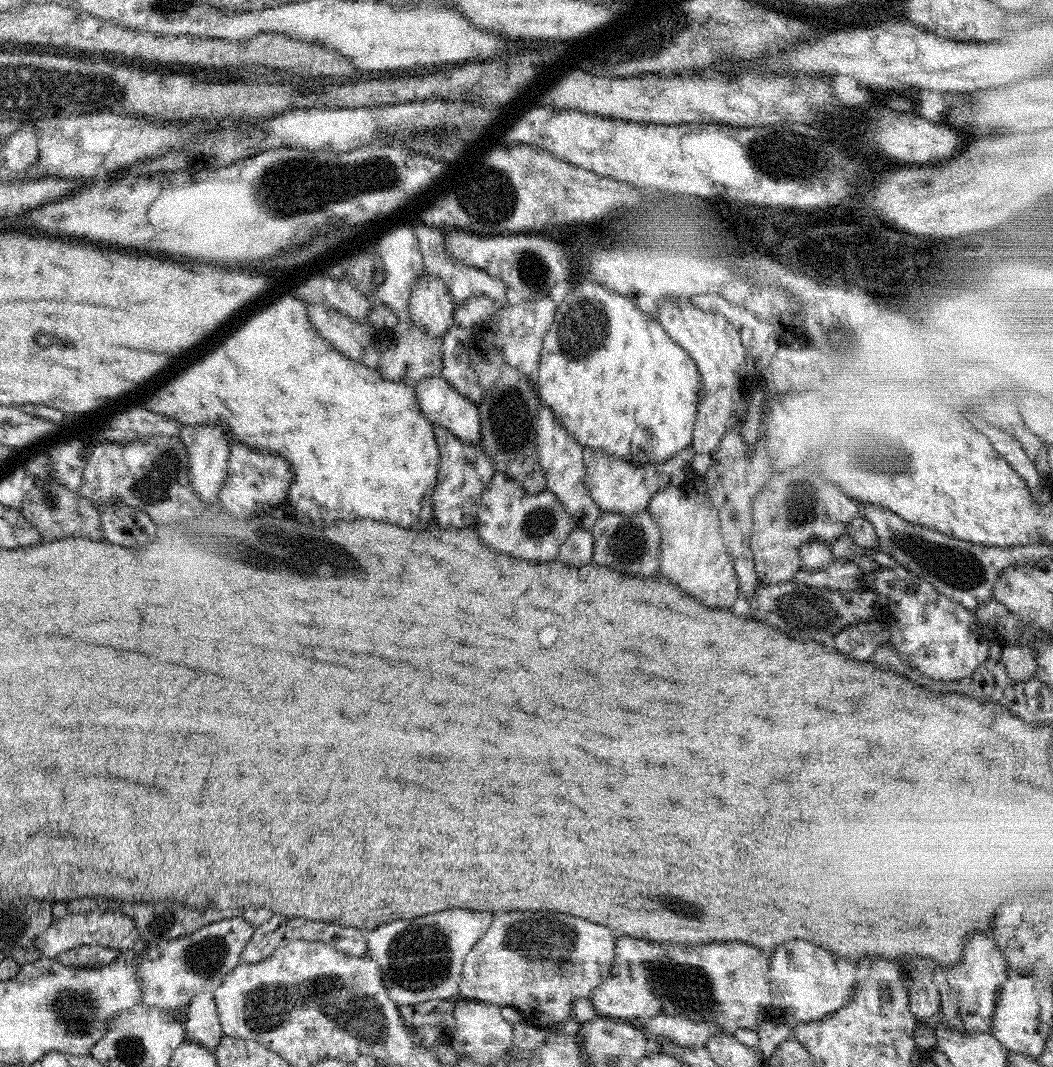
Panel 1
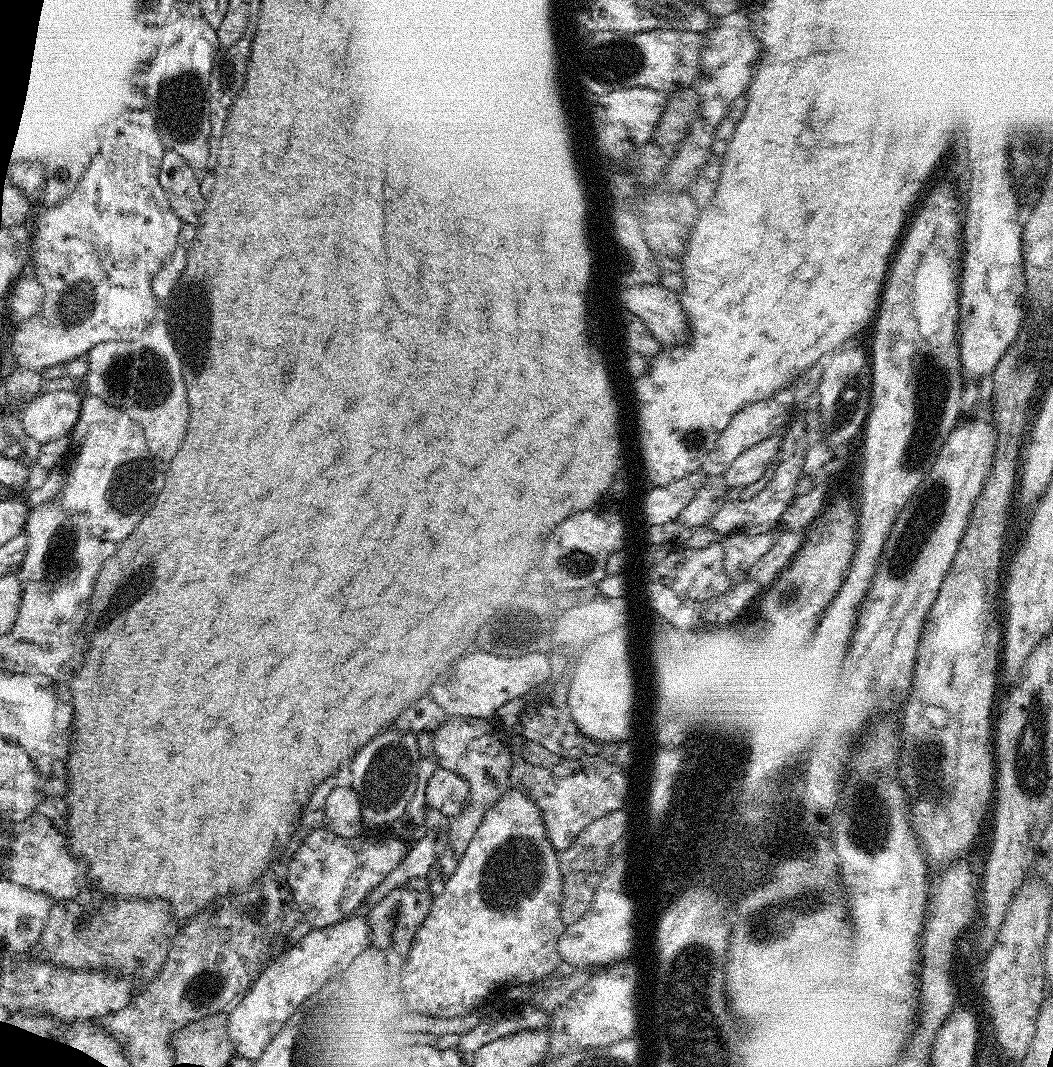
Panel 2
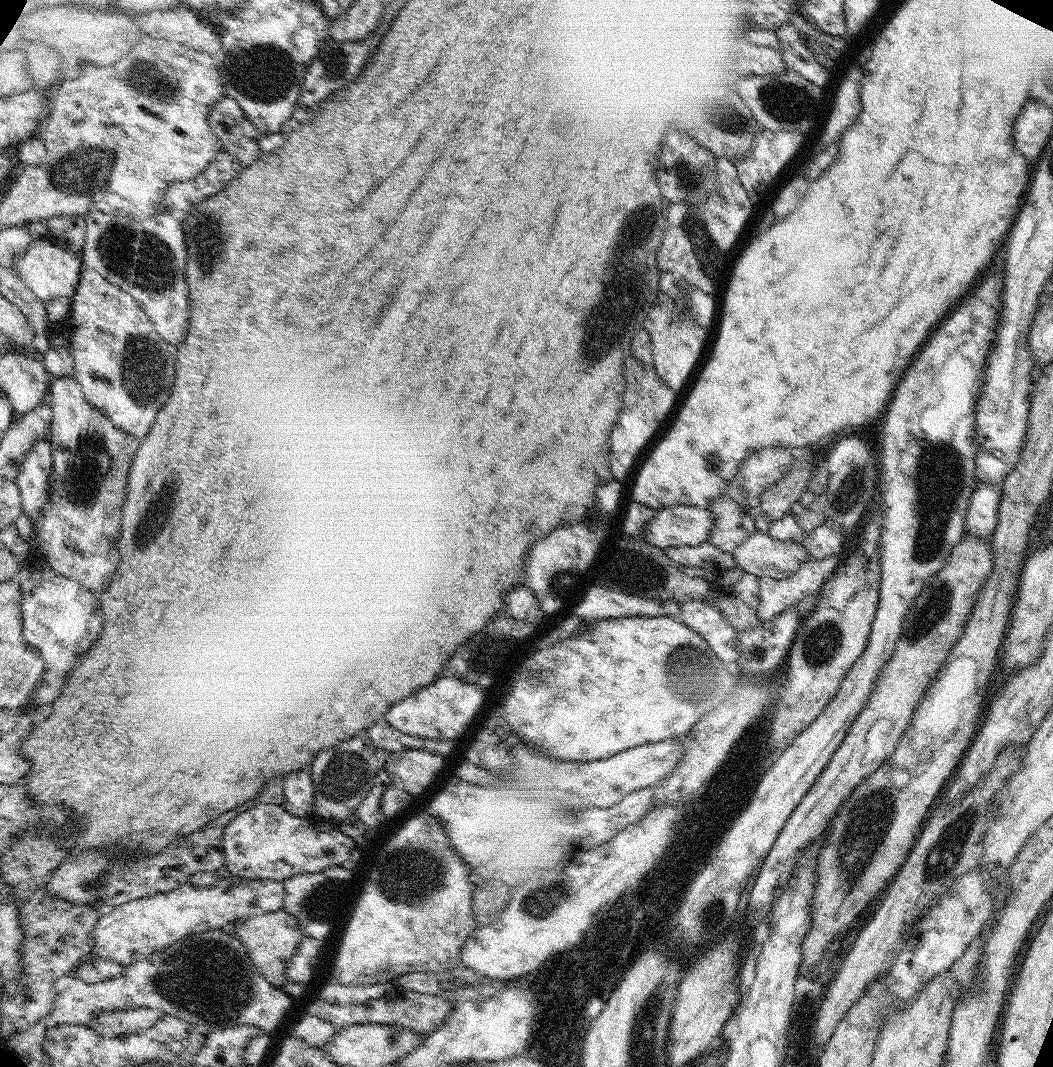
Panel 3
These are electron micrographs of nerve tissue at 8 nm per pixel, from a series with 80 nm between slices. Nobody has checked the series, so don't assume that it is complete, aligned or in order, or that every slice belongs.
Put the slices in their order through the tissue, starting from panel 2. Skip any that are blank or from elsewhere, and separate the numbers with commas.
2, 3, 1

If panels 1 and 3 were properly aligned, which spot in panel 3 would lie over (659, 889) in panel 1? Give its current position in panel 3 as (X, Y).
(171, 511)

